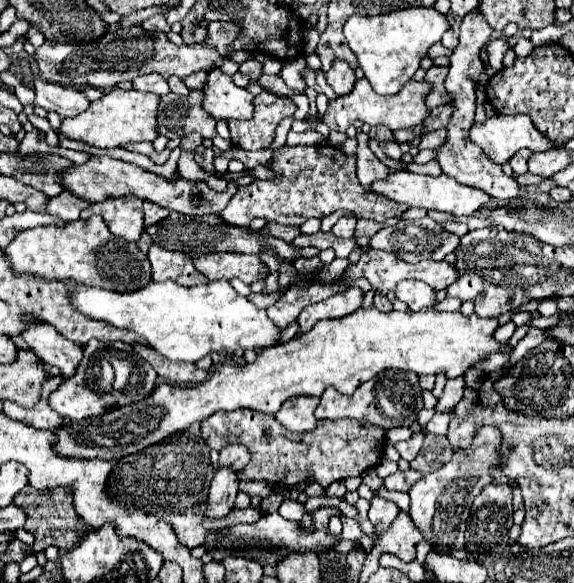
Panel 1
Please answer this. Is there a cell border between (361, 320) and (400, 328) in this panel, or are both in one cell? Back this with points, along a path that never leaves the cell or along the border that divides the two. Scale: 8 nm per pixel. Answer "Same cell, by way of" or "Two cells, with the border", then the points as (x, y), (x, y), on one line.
Same cell, by way of (381, 324)

